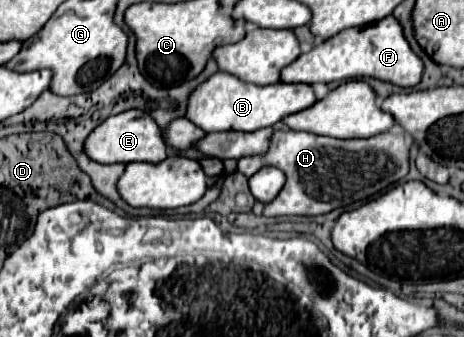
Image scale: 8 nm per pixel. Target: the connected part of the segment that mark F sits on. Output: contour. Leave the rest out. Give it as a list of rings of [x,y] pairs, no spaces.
[[[387,16],[375,24],[363,28],[341,30],[339,34],[327,38],[323,44],[315,46],[311,52],[301,54],[289,66],[281,70],[281,82],[341,82],[349,78],[377,78],[403,88],[411,88],[421,80],[423,62],[409,48],[399,22]]]

